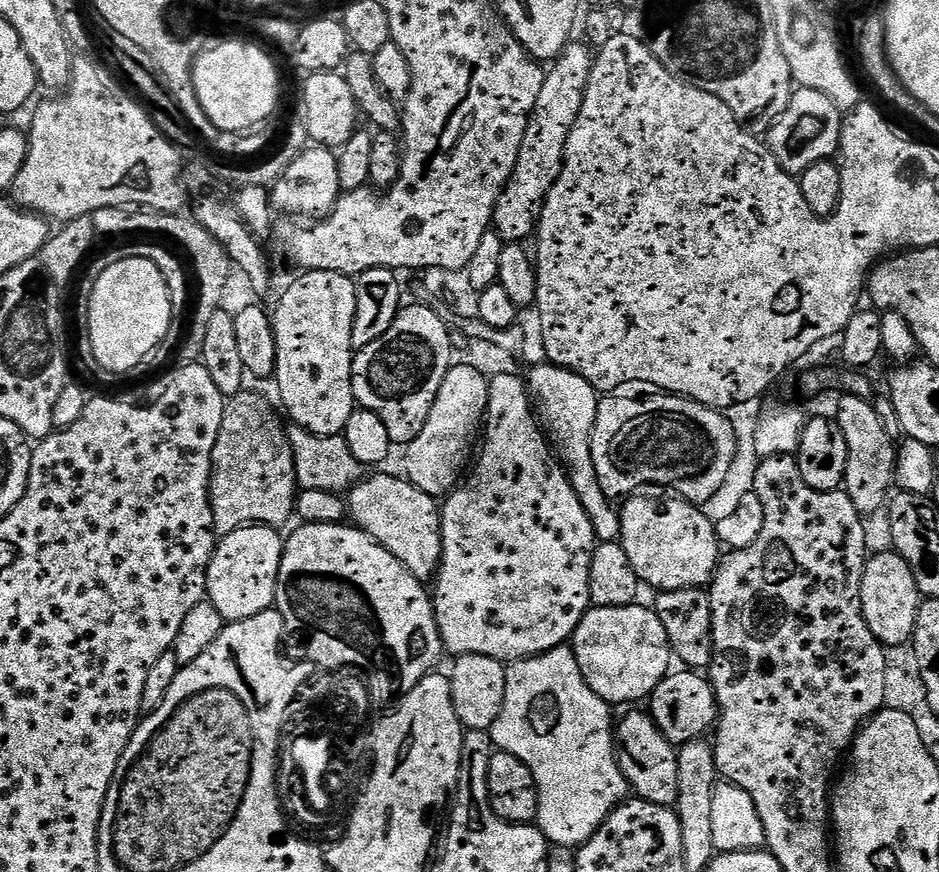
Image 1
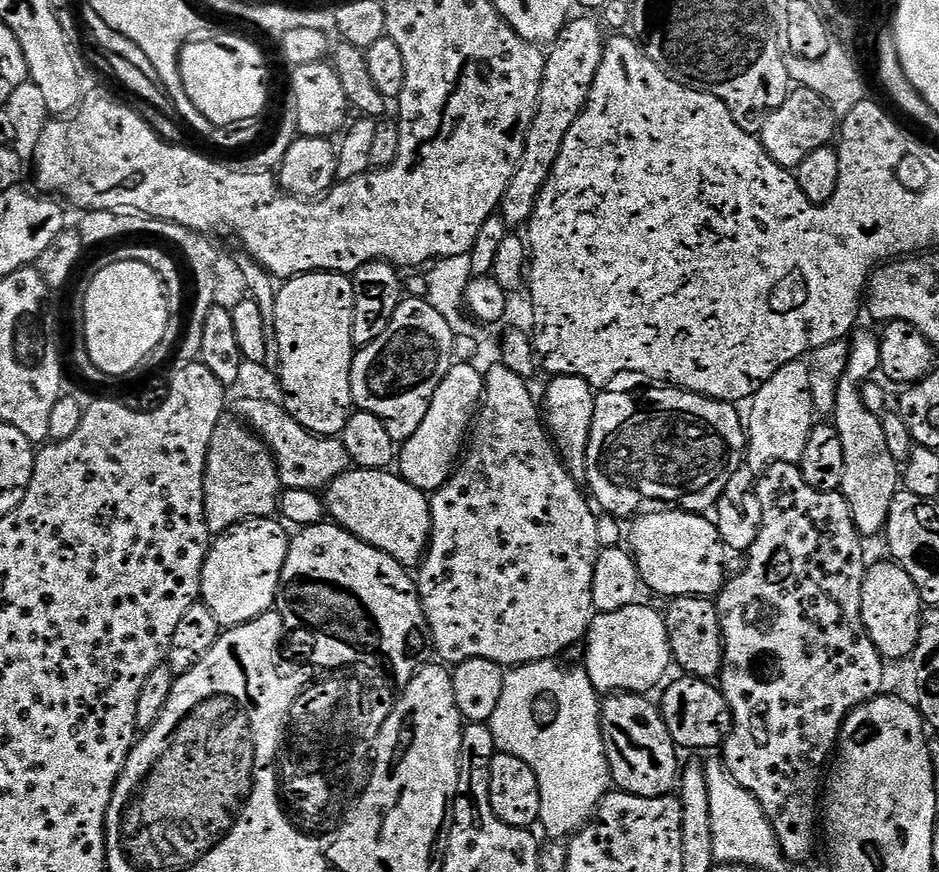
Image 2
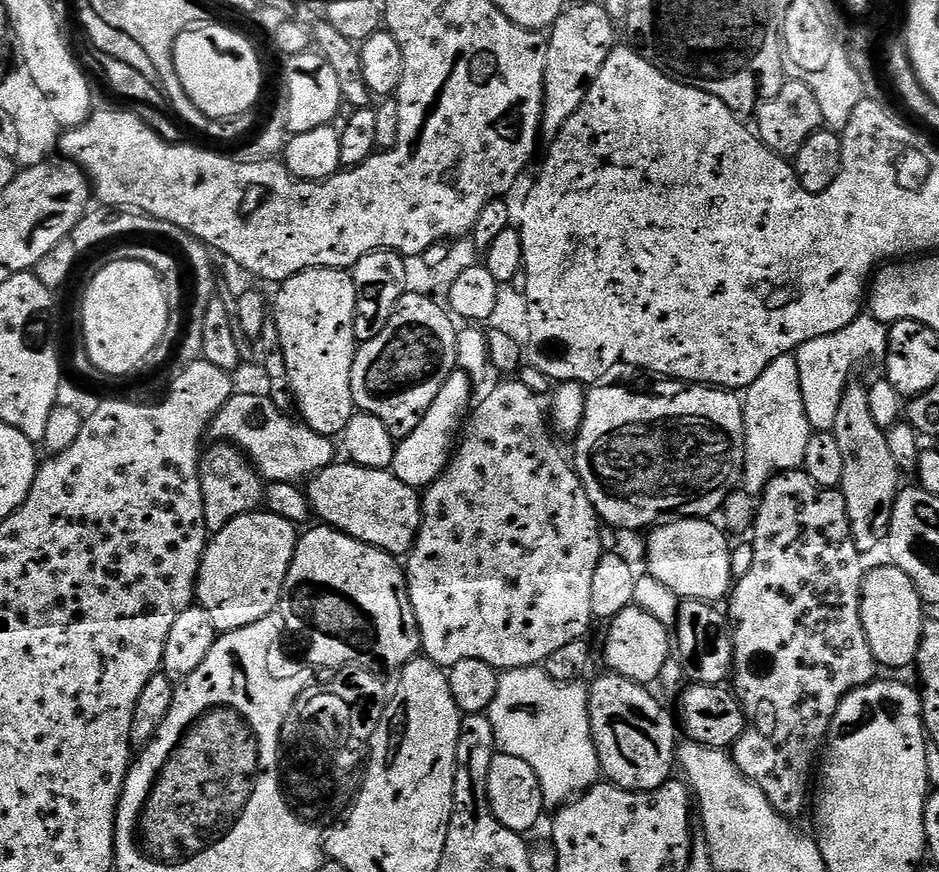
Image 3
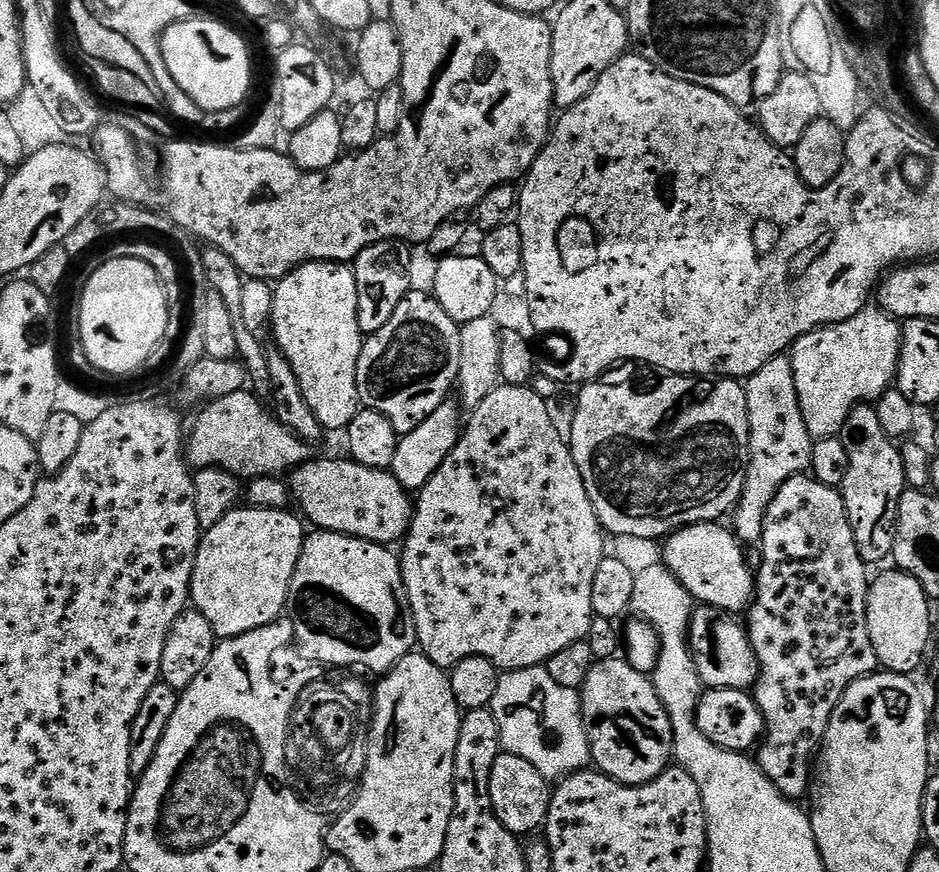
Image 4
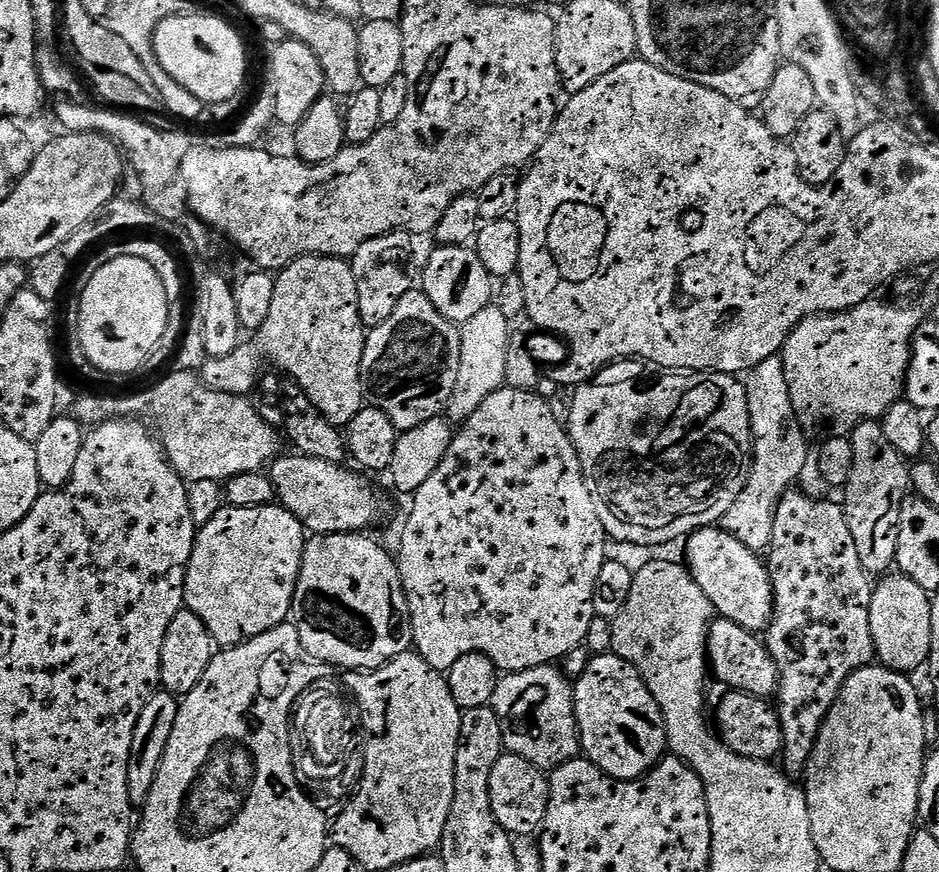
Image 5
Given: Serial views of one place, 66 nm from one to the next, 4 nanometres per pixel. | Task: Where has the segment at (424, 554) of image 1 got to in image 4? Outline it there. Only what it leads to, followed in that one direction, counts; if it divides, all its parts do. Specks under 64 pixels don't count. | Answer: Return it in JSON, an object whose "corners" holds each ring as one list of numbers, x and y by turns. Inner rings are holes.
{"corners":[[313,458,292,469,290,496,301,508,303,519,326,532,340,532,344,536,356,536,359,540,385,546,399,545,412,524,414,500,409,489,403,488,391,471,362,466,351,458,343,459]]}

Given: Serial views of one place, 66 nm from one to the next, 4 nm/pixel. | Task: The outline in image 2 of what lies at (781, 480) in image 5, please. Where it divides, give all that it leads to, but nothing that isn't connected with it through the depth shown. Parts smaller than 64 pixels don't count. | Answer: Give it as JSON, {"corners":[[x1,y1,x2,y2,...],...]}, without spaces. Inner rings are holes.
{"corners":[[801,359,780,367,752,395,746,408,746,464,759,474,780,461,799,463,804,456,806,442,814,427,816,411,812,404,809,380,810,366]]}

